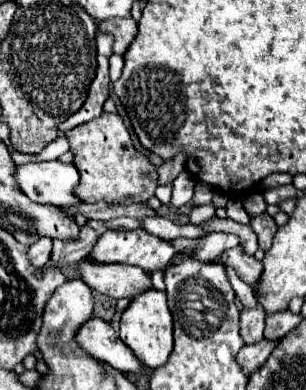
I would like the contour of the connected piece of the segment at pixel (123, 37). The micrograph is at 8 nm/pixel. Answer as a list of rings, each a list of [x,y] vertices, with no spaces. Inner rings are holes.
[[[133,17],[109,19],[109,21],[101,21],[99,25],[103,25],[103,29],[105,29],[107,33],[113,33],[113,35],[115,35],[113,53],[125,55],[127,47],[133,43],[133,37],[135,37],[135,33],[137,33],[137,23],[133,21]]]

